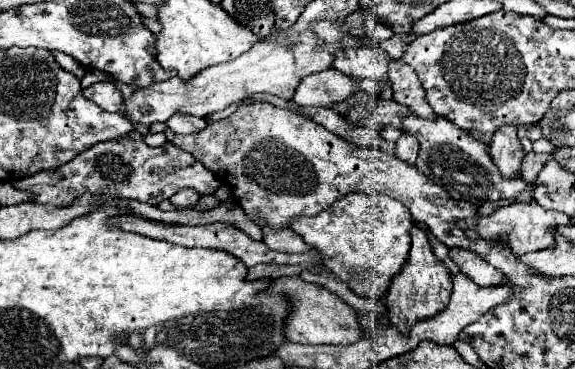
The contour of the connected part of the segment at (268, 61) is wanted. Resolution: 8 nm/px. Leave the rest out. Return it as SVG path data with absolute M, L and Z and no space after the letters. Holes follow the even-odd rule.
M317 21L311 25L309 31L303 31L303 33L297 33L293 29L283 29L283 33L287 35L283 43L281 41L257 43L253 49L249 49L241 57L215 67L207 67L205 71L195 75L191 81L181 81L179 77L171 77L167 81L153 83L145 89L133 91L129 99L123 99L121 115L127 117L133 125L149 127L153 123L165 123L177 111L205 117L209 113L223 111L227 105L239 103L245 97L251 97L255 93L269 93L285 101L291 101L303 77L331 67L333 51L339 49L339 41L343 41L345 37L345 33L341 31L341 25L343 21L335 21L335 23ZM317 39L325 41L323 49L315 49Z

